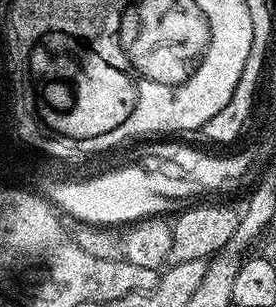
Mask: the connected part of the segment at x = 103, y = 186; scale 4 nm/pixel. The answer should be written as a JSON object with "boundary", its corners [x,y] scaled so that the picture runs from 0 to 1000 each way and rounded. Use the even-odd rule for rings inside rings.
{"boundary":[[[511,541],[428,547],[417,560],[373,557],[341,583],[341,599],[254,599],[254,612],[210,612],[210,668],[228,694],[272,704],[297,730],[359,736],[467,733],[493,717],[525,717],[576,700],[594,651],[572,635],[572,612],[514,573]]]}

